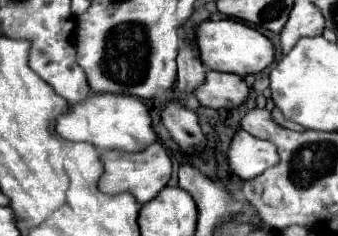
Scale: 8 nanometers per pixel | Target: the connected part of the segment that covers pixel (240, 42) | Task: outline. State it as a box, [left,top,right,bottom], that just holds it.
[196,18,274,76]

